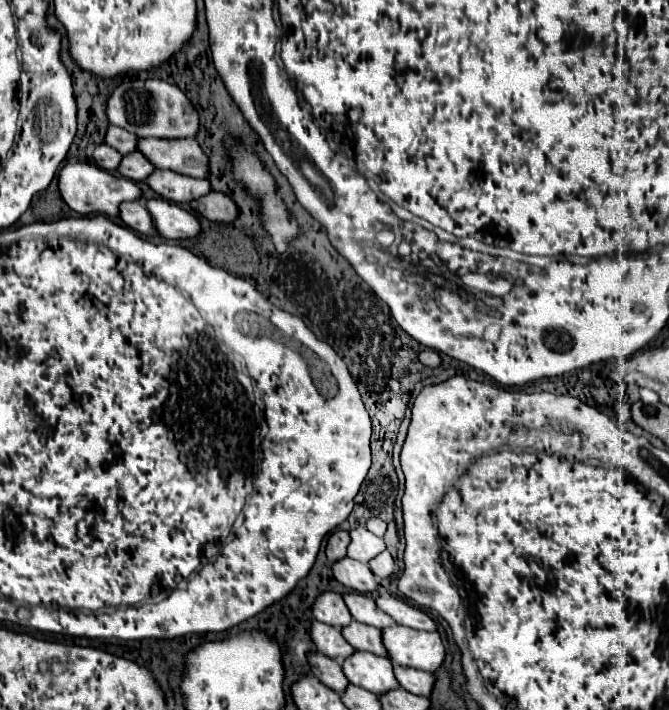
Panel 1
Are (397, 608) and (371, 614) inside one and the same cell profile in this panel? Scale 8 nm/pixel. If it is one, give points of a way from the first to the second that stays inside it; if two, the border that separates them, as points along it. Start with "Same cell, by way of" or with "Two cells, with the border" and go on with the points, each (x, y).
Two cells, with the border (375, 595), (375, 603), (377, 604), (377, 607), (381, 609), (381, 611), (387, 613), (387, 615), (390, 615), (396, 621), (396, 624)

